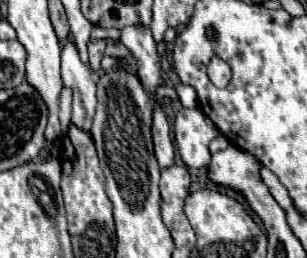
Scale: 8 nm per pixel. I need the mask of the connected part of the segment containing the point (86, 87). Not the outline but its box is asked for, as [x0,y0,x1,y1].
[62,41,96,133]

